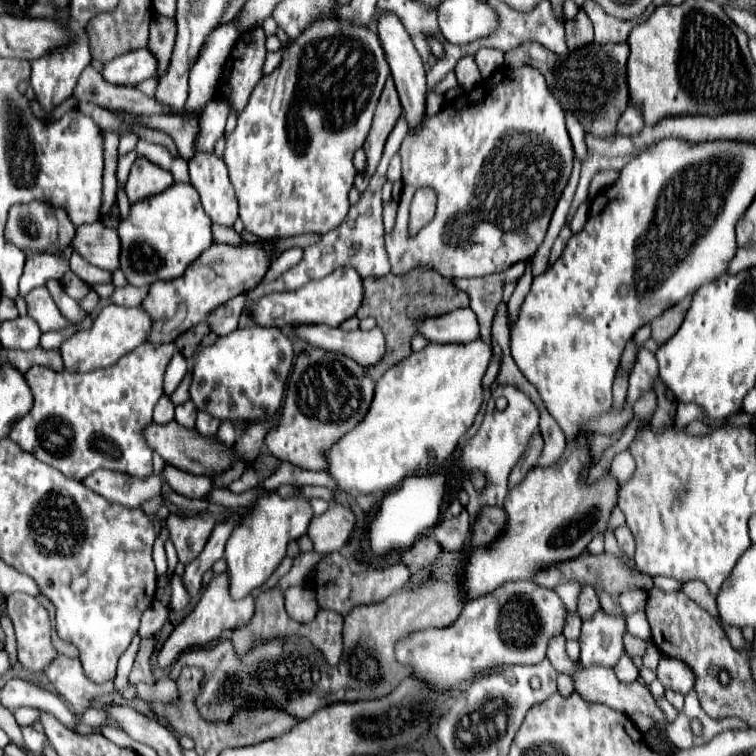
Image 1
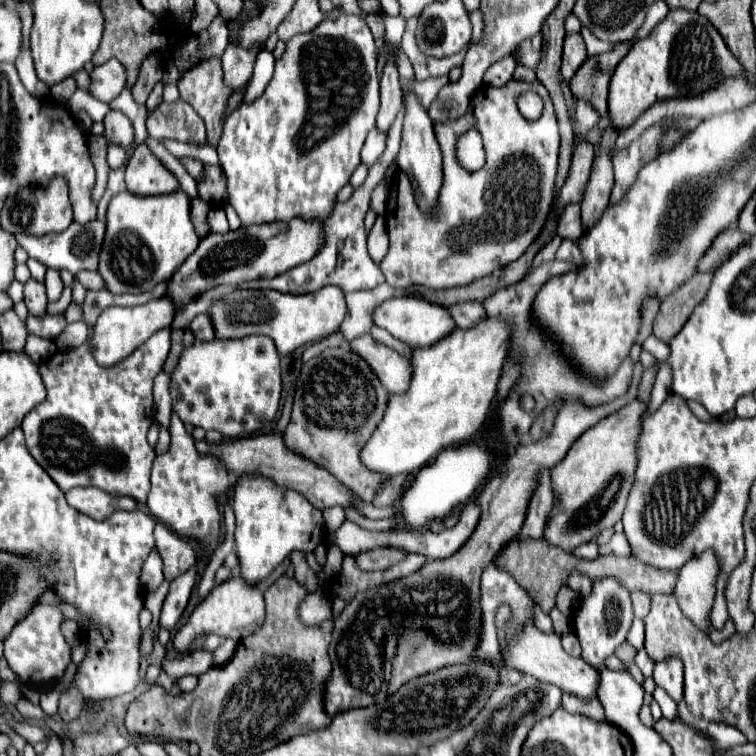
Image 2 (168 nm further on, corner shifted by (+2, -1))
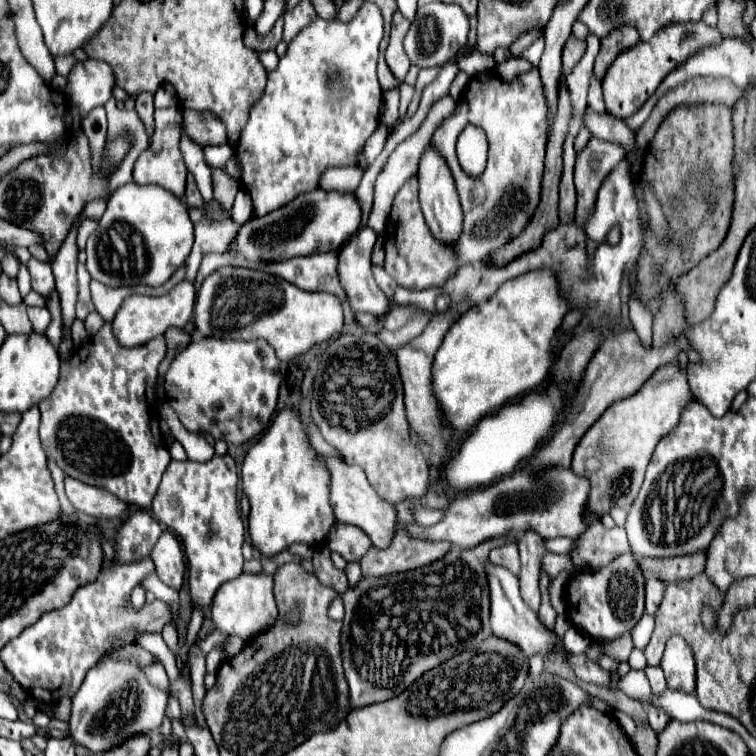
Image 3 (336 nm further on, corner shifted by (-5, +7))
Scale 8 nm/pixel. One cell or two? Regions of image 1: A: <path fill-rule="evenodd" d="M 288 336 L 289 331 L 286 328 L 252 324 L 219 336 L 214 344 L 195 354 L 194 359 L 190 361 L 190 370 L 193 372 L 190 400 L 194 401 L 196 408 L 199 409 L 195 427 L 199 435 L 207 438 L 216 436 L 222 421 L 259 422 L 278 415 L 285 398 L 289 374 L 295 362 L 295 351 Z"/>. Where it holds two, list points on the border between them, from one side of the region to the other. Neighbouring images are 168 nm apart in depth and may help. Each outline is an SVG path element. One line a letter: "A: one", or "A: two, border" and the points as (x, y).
A: two, border (199, 410), (206, 410), (223, 420)

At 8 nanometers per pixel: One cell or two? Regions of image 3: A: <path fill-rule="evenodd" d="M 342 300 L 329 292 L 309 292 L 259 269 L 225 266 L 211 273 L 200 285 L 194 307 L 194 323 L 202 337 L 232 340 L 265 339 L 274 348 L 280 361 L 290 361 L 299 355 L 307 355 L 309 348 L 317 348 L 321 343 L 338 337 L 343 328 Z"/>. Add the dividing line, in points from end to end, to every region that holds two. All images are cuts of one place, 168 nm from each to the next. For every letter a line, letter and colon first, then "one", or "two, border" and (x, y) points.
A: one

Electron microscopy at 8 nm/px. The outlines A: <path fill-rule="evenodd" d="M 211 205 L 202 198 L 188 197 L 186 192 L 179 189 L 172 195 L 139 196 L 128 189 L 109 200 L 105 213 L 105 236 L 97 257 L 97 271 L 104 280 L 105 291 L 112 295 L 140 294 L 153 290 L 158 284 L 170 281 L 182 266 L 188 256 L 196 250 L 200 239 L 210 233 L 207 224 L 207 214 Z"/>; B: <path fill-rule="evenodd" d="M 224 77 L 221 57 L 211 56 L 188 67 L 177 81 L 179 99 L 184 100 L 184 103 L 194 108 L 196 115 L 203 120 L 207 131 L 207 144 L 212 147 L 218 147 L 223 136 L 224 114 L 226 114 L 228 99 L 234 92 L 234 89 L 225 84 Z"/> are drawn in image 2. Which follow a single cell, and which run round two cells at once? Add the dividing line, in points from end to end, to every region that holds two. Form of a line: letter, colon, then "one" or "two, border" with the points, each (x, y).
A: two, border (191, 199), (189, 205), (191, 224), (201, 238)
B: one

